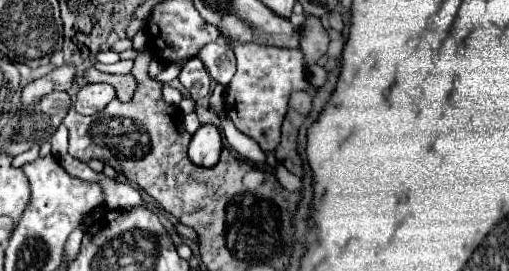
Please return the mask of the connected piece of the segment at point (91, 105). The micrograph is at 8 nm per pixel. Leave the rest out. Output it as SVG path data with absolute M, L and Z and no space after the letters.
M86 84L78 92L74 108L80 114L96 114L114 98L116 98L116 92L112 86L108 86L108 84Z

